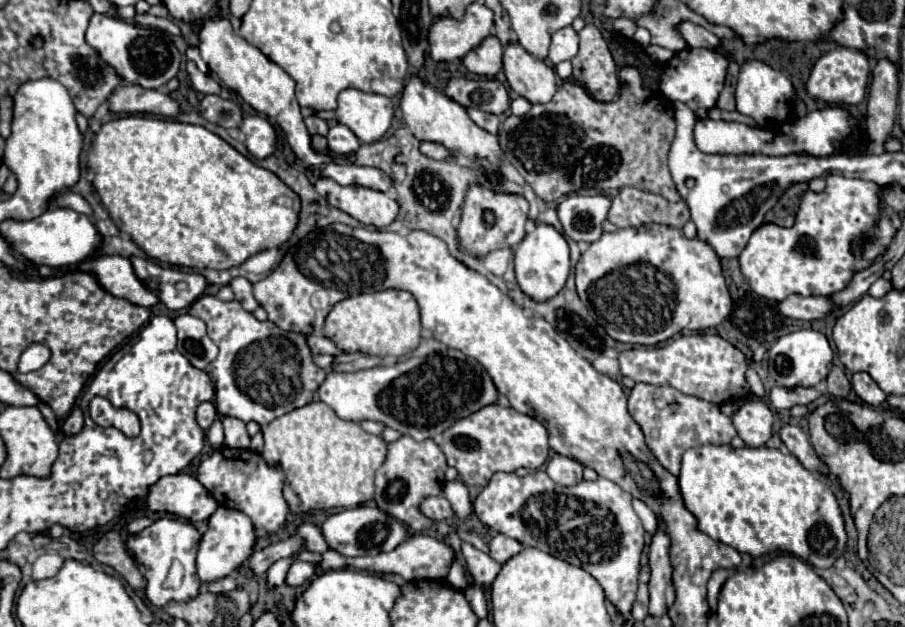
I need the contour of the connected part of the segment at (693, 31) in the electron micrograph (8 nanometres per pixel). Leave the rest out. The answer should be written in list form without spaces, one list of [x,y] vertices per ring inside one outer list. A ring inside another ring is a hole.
[[[680,24],[680,34],[684,36],[684,40],[688,42],[690,48],[708,48],[708,50],[716,50],[722,48],[722,40],[718,36],[714,36],[712,32],[704,30],[702,26],[696,24]]]

